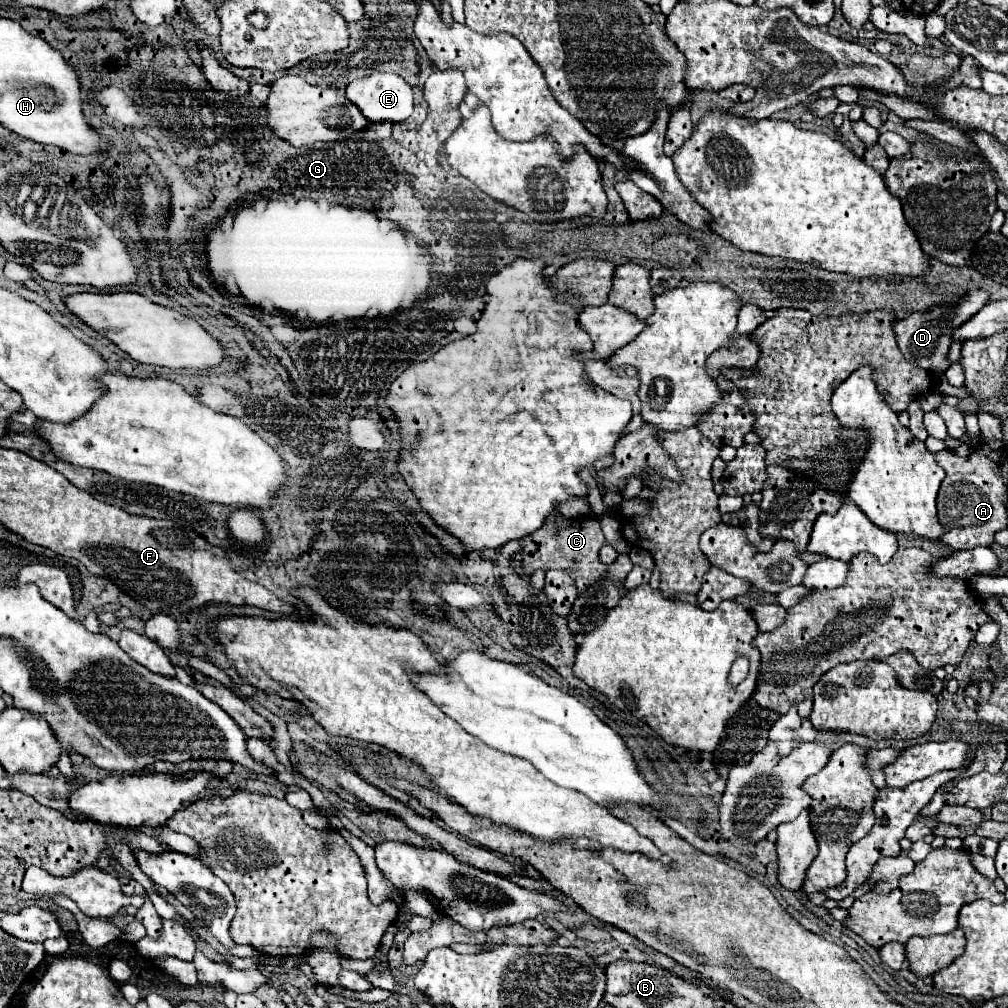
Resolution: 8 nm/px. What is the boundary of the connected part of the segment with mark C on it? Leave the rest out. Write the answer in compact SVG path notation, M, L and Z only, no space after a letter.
M551 513L551 517L547 517L541 529L521 539L521 551L513 555L513 561L519 563L521 575L533 575L537 569L569 571L571 579L575 581L577 593L581 595L591 583L601 581L607 573L607 565L599 561L599 549L603 547L603 543L605 543L605 537L598 517L582 517L568 521L559 513Z

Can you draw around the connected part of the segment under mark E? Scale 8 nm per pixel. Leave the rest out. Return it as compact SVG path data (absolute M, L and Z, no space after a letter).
M375 71L365 79L357 79L347 85L347 99L359 107L363 117L371 123L403 123L413 113L413 91L411 85L395 73Z

